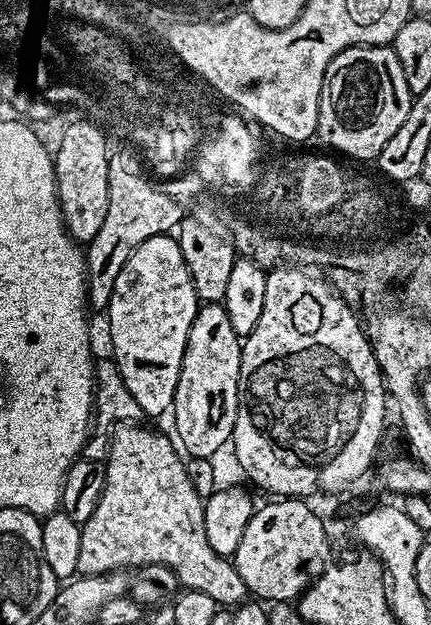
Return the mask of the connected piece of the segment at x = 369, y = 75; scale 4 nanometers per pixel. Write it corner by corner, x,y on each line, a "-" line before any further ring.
392,46
348,47
327,65
325,83
321,86
317,135
327,146
353,159
376,160
383,145
407,121
413,97
407,89
407,77
403,77
403,65
399,65

